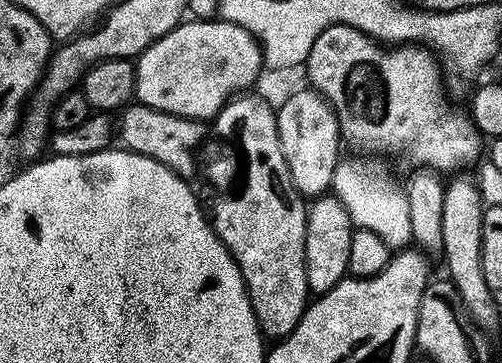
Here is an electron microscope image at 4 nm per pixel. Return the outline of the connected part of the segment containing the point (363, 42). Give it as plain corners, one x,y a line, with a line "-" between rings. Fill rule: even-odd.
336,25
328,27
324,31
321,40
312,45
311,53
308,55
304,64
304,71
306,71
306,77
309,84
312,86
315,93
321,93
327,101
330,102
330,106
334,108
334,114
338,117
338,127
342,131
343,138
347,142
350,141
355,145
358,150
366,155
384,155
380,153
386,153
389,149
399,149
402,153
407,153
410,156
411,166
425,167
437,171
442,175
450,175
455,171
462,171
465,165
470,165
478,156
483,156
484,153
484,137
479,132
477,126
474,125
473,120
469,116
464,115
461,117
458,113
453,113
450,110
450,105
446,102
446,97
442,94
442,87
444,89
444,70
440,64
439,58
435,56
433,52
425,44
422,43
407,43
407,44
395,44
393,47
383,47
373,37
365,34
364,31
354,29
351,26

